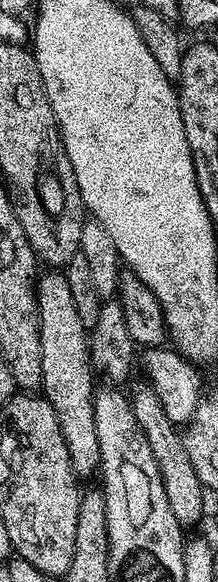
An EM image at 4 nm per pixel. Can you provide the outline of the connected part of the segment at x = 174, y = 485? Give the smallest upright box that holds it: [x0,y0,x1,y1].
[130,384,202,528]

